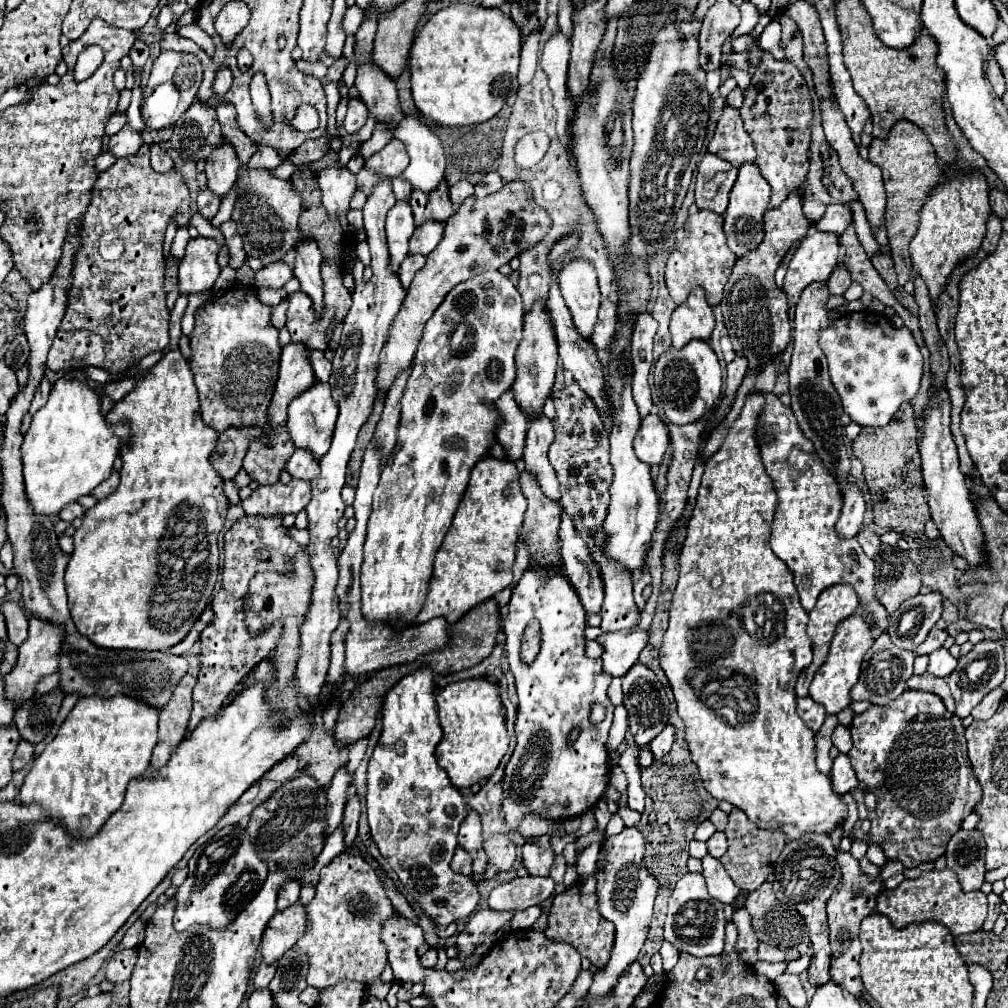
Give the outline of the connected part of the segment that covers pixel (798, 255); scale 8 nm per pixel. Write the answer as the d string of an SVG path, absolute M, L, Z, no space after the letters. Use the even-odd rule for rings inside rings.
M813 231L795 249L795 255L787 267L783 289L791 301L799 299L799 293L811 281L827 281L835 265L839 263L839 243L835 233Z

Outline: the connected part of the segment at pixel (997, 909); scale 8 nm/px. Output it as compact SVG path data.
M989 893L987 897L989 897L989 915L987 915L985 923L983 923L983 931L991 931L991 929L993 929L997 917L999 917L999 913L1001 913L1001 903L1003 903L997 893Z

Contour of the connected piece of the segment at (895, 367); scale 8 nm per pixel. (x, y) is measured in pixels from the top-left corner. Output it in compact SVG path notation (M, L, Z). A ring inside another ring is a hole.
M869 311L845 313L833 319L821 333L819 345L829 363L831 381L843 401L845 413L861 427L883 427L891 421L901 403L911 401L919 391L923 355L907 327L893 327L883 315Z

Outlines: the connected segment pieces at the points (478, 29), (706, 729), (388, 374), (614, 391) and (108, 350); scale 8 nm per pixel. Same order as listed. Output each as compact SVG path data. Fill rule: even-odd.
M461 3L437 11L417 33L409 49L411 93L415 107L421 111L423 117L443 127L469 127L491 119L519 89L517 81L519 47L521 47L519 27L499 9L485 9L479 5Z
M753 391L751 395L747 395L745 407L741 411L741 415L737 417L737 421L733 423L733 427L729 429L723 445L707 459L707 467L699 485L699 495L697 495L697 503L693 507L693 515L689 519L689 527L687 527L687 539L685 545L681 549L681 567L679 567L679 583L675 587L673 593L673 601L671 601L671 617L669 617L669 627L665 631L663 637L663 647L659 651L659 661L661 661L661 669L665 671L675 701L677 701L677 713L685 723L685 739L691 751L691 759L699 769L699 775L703 779L705 789L715 797L715 799L725 799L731 805L739 807L741 811L747 813L747 817L761 829L783 829L787 839L799 839L803 833L807 831L815 831L815 833L831 833L839 823L843 823L845 815L847 815L847 807L843 805L843 801L839 799L839 795L833 791L831 779L827 775L823 775L817 765L815 765L815 741L813 741L813 731L801 721L801 717L795 711L795 681L797 675L801 673L801 669L807 667L807 663L811 663L813 653L811 653L811 639L807 637L807 621L809 621L809 613L801 607L799 603L799 595L795 591L793 585L793 575L791 569L771 551L769 545L769 531L773 527L773 515L775 515L775 507L779 503L775 485L771 483L771 477L765 475L765 467L763 461L759 459L759 445L755 439L755 419L759 419L759 411L763 409L763 393Z
M521 181L505 183L503 189L487 195L485 199L465 199L457 213L447 219L443 239L439 241L435 251L427 255L427 263L423 265L423 269L415 273L407 297L393 319L387 343L383 345L383 351L379 355L375 379L377 393L387 393L397 375L411 367L417 343L423 333L423 325L441 305L443 295L447 295L451 287L475 277L479 269L499 269L501 265L509 263L523 249L535 245L547 233L549 225L551 219L531 201L531 191Z
M629 363L627 375L621 377L617 371L611 371L611 399L615 407L613 429L611 429L611 465L613 465L613 485L611 485L611 503L607 509L607 517L603 523L603 553L611 559L617 559L619 565L627 567L631 573L641 569L647 563L647 551L655 533L657 517L659 517L659 497L655 493L655 485L649 475L649 465L639 461L633 451L633 439L637 435L641 417L637 413L635 401L631 397L631 379L629 379Z
M143 145L133 157L117 159L115 165L99 173L91 191L91 203L81 221L81 245L73 259L71 287L67 289L67 309L49 349L45 363L47 369L61 371L91 365L125 379L129 377L127 373L135 369L145 355L163 351L169 345L169 311L163 291L163 233L171 218L174 218L179 228L189 223L189 217L189 191L183 183L183 177L177 171L155 173L149 163L149 145ZM55 359L115 359L115 363L55 363Z

